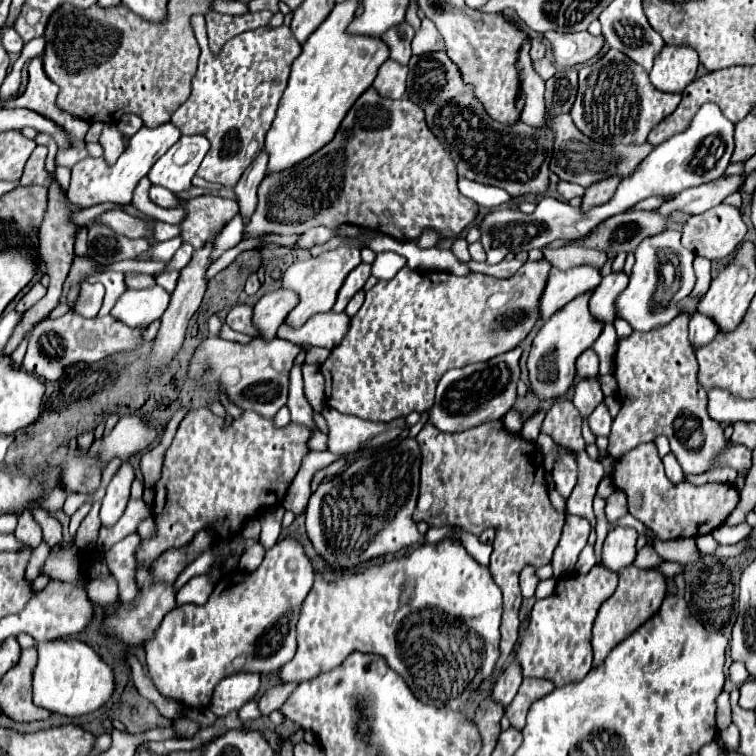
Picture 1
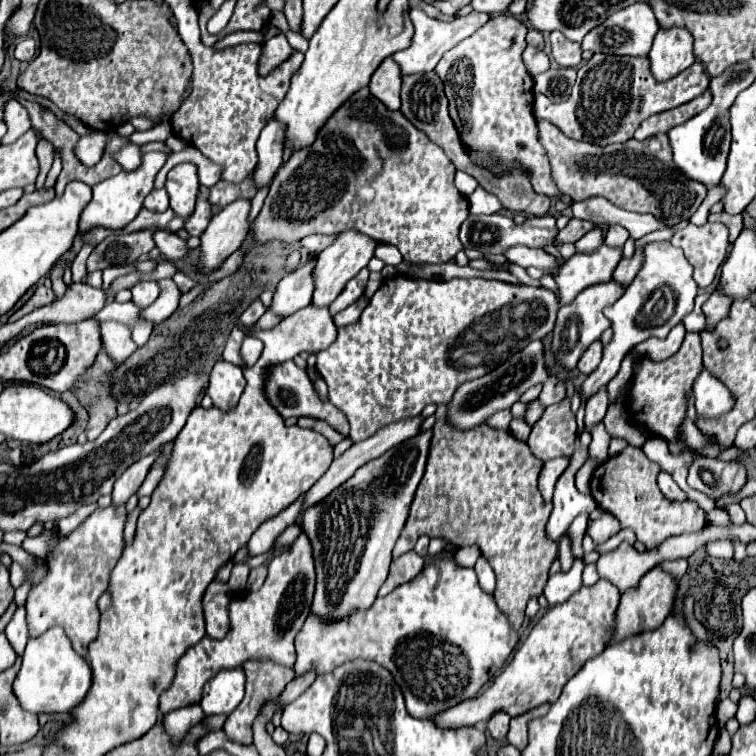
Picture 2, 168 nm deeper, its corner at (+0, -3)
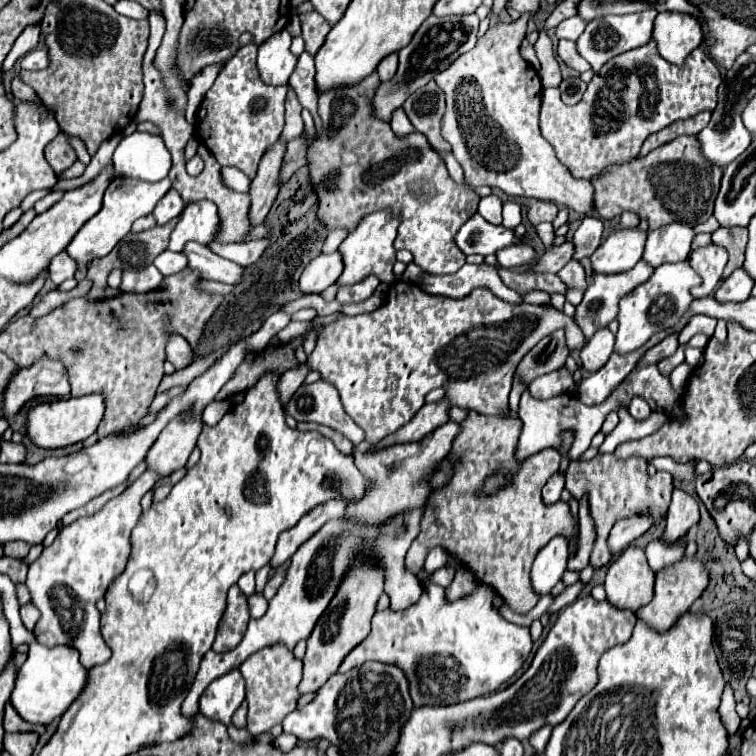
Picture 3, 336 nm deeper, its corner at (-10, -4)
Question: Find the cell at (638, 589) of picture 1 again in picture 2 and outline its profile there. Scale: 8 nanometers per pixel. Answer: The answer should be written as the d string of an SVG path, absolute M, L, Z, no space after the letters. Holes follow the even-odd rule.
M660 566L652 568L646 576L642 576L638 588L634 588L632 592L626 592L620 598L620 606L616 610L616 628L612 632L610 642L618 642L618 640L624 640L628 636L634 636L634 634L640 634L646 630L656 630L658 626L662 626L666 616L672 612L676 588L678 588L676 578L668 572L664 572Z

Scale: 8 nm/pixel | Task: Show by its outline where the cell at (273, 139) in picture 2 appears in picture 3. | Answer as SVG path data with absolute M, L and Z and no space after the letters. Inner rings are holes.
M290 89L288 93L288 99L286 99L286 113L284 113L284 129L280 133L280 141L288 143L288 141L294 141L302 135L302 117L300 117L300 101L296 99L296 93Z

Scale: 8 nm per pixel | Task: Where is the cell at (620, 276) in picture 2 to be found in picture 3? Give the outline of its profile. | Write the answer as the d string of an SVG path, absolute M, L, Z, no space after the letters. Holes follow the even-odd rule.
M666 225L656 231L648 231L642 261L650 267L658 267L664 261L684 261L688 259L694 233L688 225Z

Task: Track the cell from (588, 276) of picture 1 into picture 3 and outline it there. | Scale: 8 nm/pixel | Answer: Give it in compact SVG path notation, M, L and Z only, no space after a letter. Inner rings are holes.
M618 229L614 231L590 257L592 275L624 273L632 269L644 251L646 233L640 229Z

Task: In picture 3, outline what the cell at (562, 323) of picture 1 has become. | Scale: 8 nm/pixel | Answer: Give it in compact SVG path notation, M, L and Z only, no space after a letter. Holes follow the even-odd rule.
M638 261L638 265L626 273L616 273L616 275L596 275L594 281L588 285L582 303L576 307L576 315L574 321L580 325L582 333L584 333L584 341L590 339L590 335L594 335L598 329L606 329L608 323L612 319L616 319L618 315L618 301L630 293L634 287L638 287L640 283L644 283L650 275L652 275L652 267L646 265L644 261Z

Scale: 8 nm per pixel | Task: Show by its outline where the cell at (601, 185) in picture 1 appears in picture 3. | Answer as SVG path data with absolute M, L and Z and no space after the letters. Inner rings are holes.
M566 241L558 247L552 247L550 251L546 251L542 257L538 257L536 265L532 267L532 271L544 271L544 273L558 273L574 255L574 243Z

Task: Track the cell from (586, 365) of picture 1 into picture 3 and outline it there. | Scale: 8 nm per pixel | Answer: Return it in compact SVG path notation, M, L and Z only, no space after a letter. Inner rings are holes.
M600 329L580 351L582 367L590 373L594 373L594 369L602 369L602 365L610 359L612 347L614 347L614 335L608 329Z

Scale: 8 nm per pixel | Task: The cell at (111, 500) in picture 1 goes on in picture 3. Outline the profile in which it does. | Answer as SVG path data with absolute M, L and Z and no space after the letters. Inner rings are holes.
M172 419L152 449L148 451L144 463L146 471L154 471L160 477L166 477L174 473L176 469L182 469L190 457L190 453L196 447L198 435L202 429L202 419Z

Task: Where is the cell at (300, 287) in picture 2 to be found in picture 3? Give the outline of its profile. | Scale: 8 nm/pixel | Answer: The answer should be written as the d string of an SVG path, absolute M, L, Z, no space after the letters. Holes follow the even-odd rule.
M340 253L330 255L318 255L312 259L306 269L300 275L300 289L304 295L316 293L320 295L324 289L328 289L342 273L342 257Z

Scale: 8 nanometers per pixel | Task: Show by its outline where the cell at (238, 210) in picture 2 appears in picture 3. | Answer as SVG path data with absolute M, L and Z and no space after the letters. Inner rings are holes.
M276 141L266 155L260 161L258 167L258 175L252 179L250 185L250 211L248 211L248 221L252 227L262 225L272 201L278 195L278 173L280 173L280 163L282 163L282 155L284 155L284 143Z

